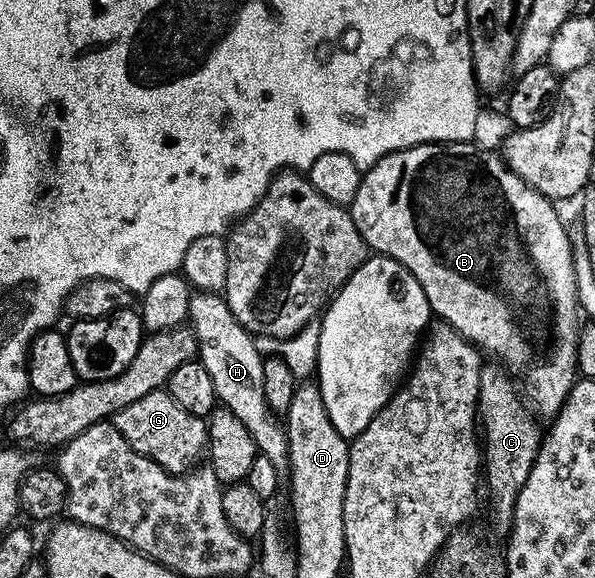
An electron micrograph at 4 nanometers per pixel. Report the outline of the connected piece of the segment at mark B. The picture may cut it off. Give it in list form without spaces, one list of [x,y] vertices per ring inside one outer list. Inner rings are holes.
[[[468,141],[416,145],[383,155],[383,159],[379,159],[370,169],[364,170],[359,183],[359,191],[355,191],[353,204],[348,206],[355,227],[359,227],[359,235],[363,235],[370,250],[376,251],[382,257],[395,259],[404,269],[411,271],[419,287],[423,287],[423,295],[427,295],[430,310],[436,316],[438,313],[441,316],[438,318],[444,324],[455,327],[455,331],[459,331],[472,345],[476,345],[482,354],[489,356],[490,353],[493,357],[502,357],[506,365],[504,368],[510,374],[518,373],[519,376],[525,377],[523,393],[527,398],[528,408],[538,418],[546,417],[546,419],[557,416],[567,395],[579,380],[577,372],[579,306],[577,304],[577,280],[573,266],[573,243],[570,230],[565,230],[557,209],[558,206],[548,197],[539,195],[539,191],[535,191],[526,181],[519,179],[519,175],[515,175],[515,171],[511,171],[498,154],[496,157],[491,150],[480,149],[477,143]]]

